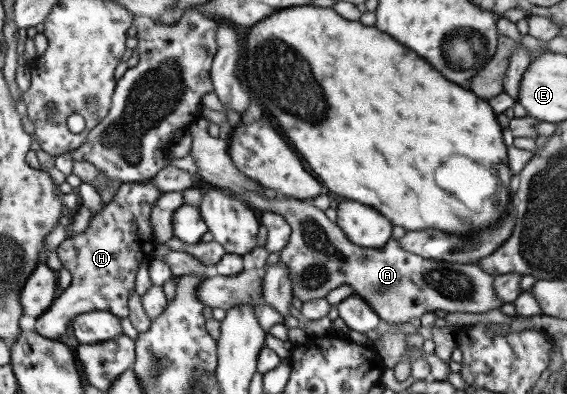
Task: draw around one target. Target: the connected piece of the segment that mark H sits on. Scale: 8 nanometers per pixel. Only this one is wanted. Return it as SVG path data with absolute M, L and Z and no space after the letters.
M141 179L141 181L120 183L117 191L103 209L95 212L89 221L88 227L80 234L64 237L60 244L55 248L56 254L63 268L70 273L70 283L61 291L51 305L40 316L35 318L35 324L30 325L37 335L45 337L45 339L58 340L59 335L63 335L67 331L69 321L77 317L77 314L88 311L108 311L115 317L125 317L129 314L127 307L127 298L134 291L133 281L135 279L136 270L139 265L148 265L152 259L151 253L155 244L153 232L150 229L148 218L151 212L151 206L155 204L157 198L163 195L163 191L159 191L153 181L150 179Z

